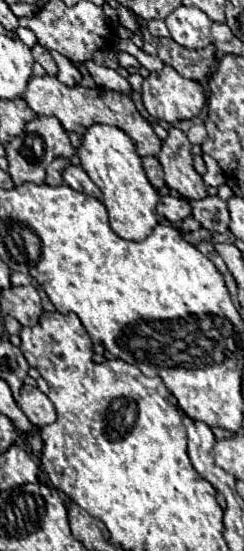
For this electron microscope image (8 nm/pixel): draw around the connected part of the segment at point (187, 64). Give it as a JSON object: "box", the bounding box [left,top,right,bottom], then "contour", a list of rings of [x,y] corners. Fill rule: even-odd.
{"box":[141,28,215,81],"contour":[[[141,28],[141,33],[145,42],[153,43],[157,47],[159,59],[171,67],[175,67],[183,77],[193,79],[193,81],[207,81],[211,71],[213,71],[213,61],[215,61],[215,45],[209,45],[201,51],[193,51],[193,49],[185,49],[177,43],[173,43],[173,39],[161,39],[161,37],[153,37],[147,28]]]}

